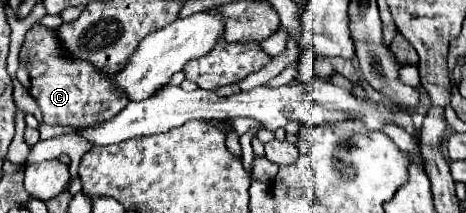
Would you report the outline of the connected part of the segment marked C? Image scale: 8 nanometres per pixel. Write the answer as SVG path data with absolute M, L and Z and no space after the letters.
M36 22L24 36L24 44L20 48L20 62L26 66L30 74L30 94L36 100L38 108L42 110L44 124L58 124L58 126L90 126L90 122L102 122L118 114L126 104L126 94L114 88L114 74L104 74L92 62L68 56L68 50L62 46L56 30L50 30Z

